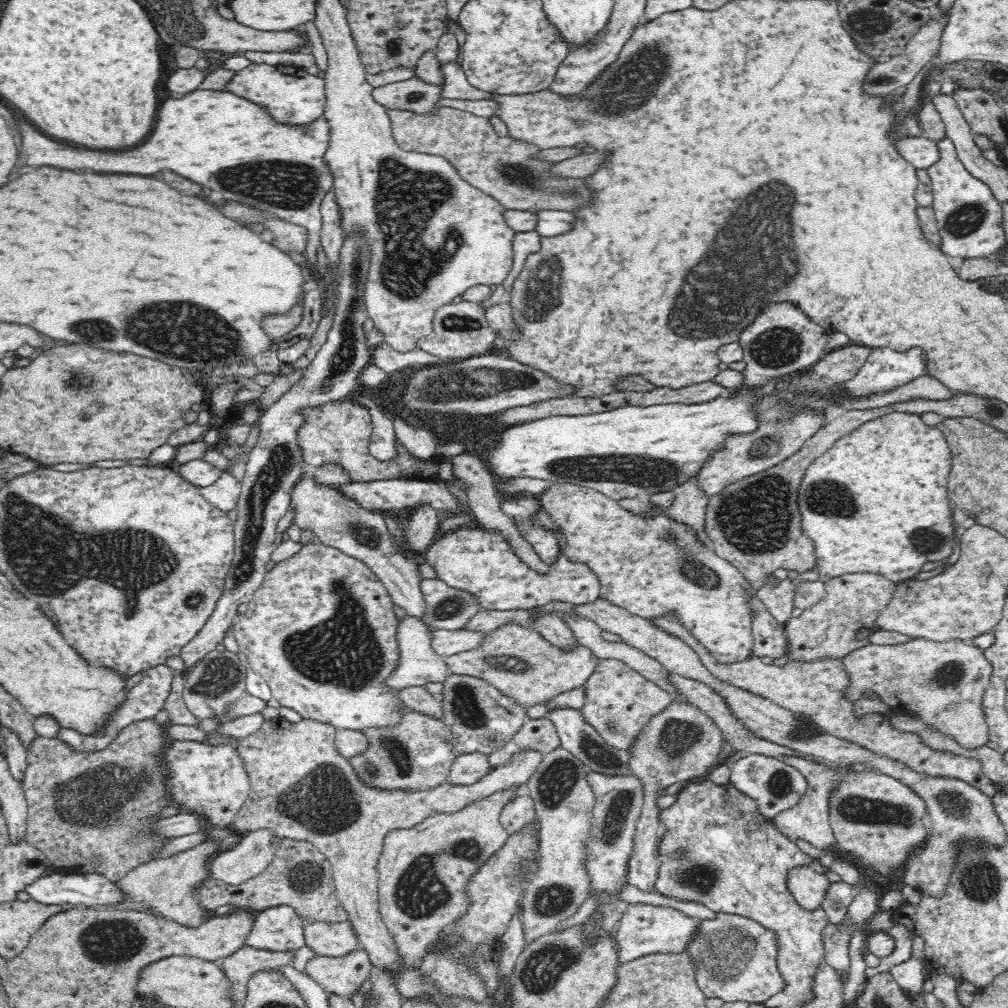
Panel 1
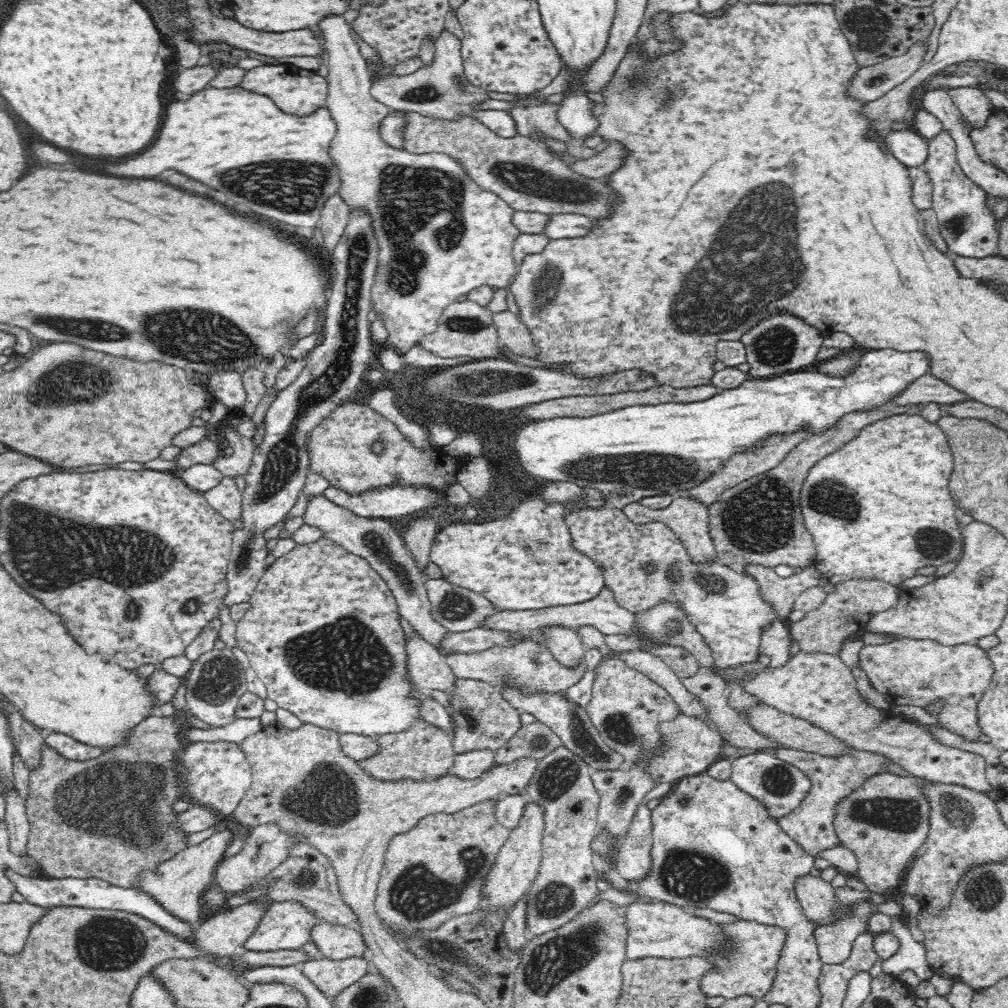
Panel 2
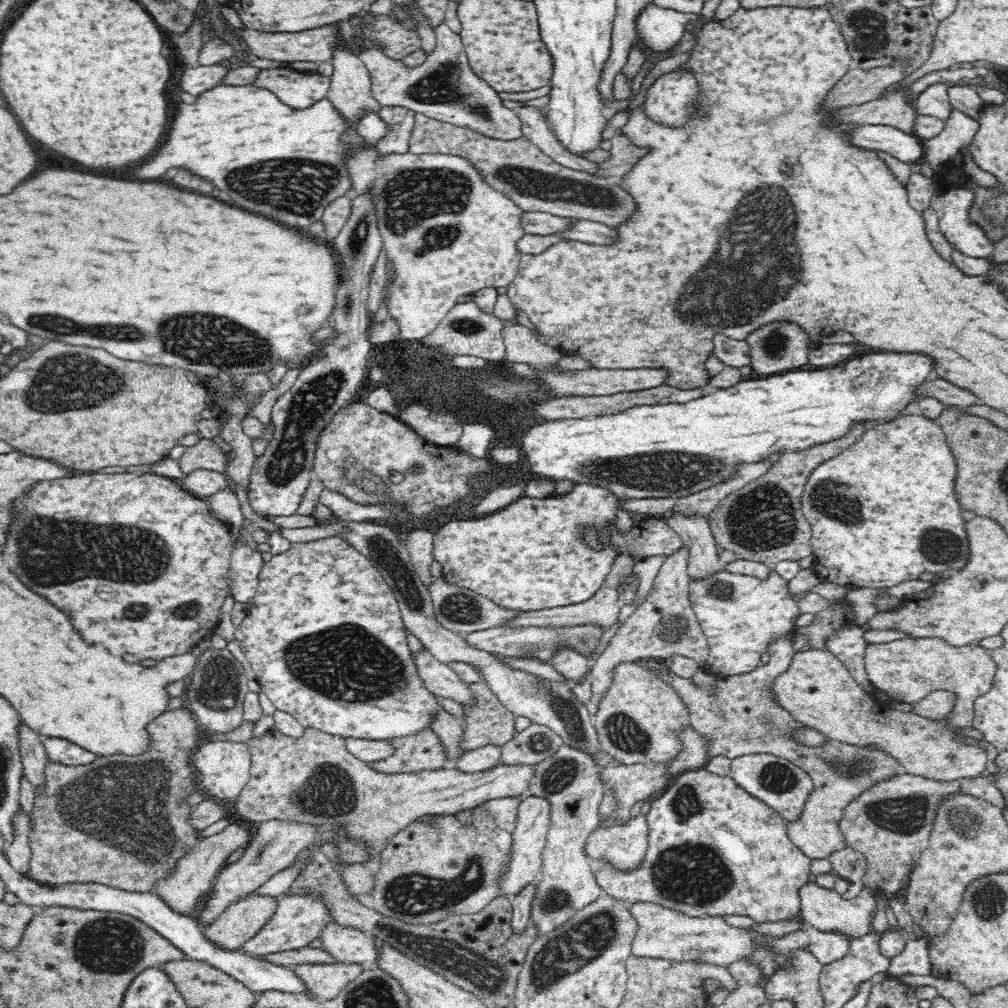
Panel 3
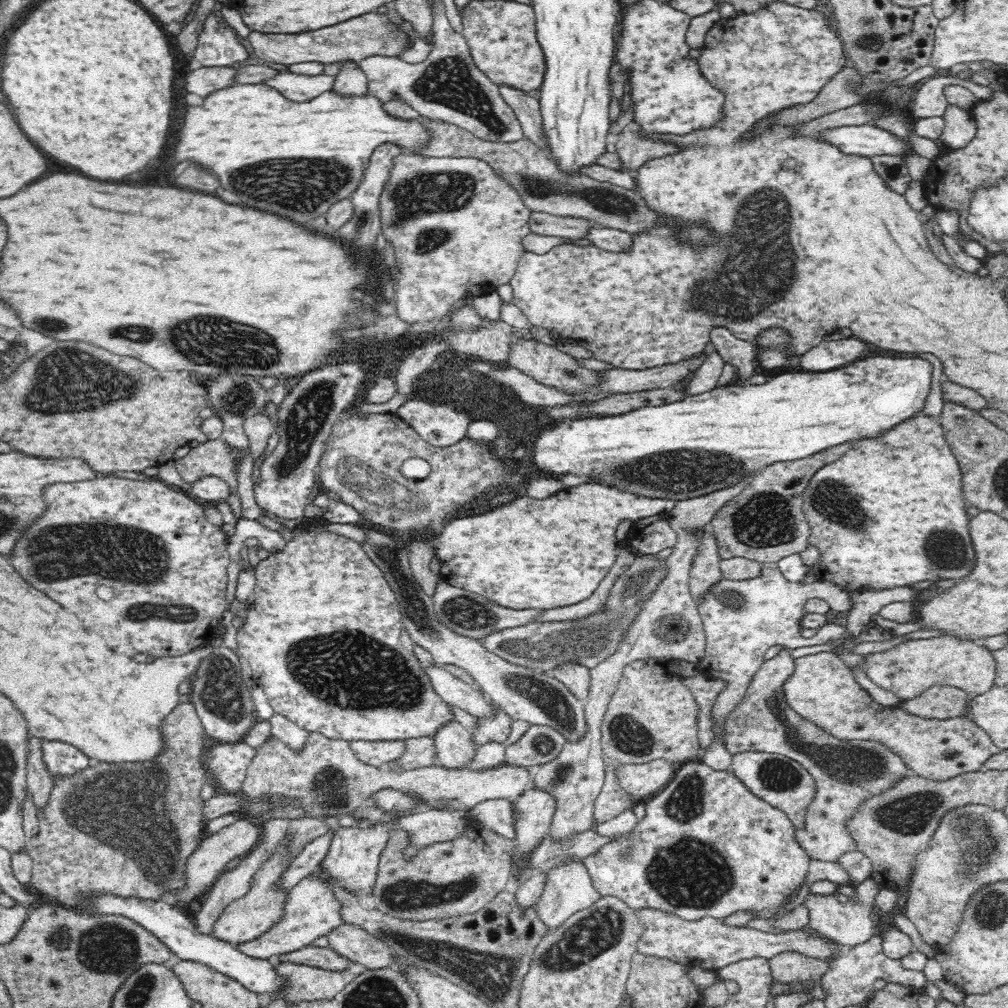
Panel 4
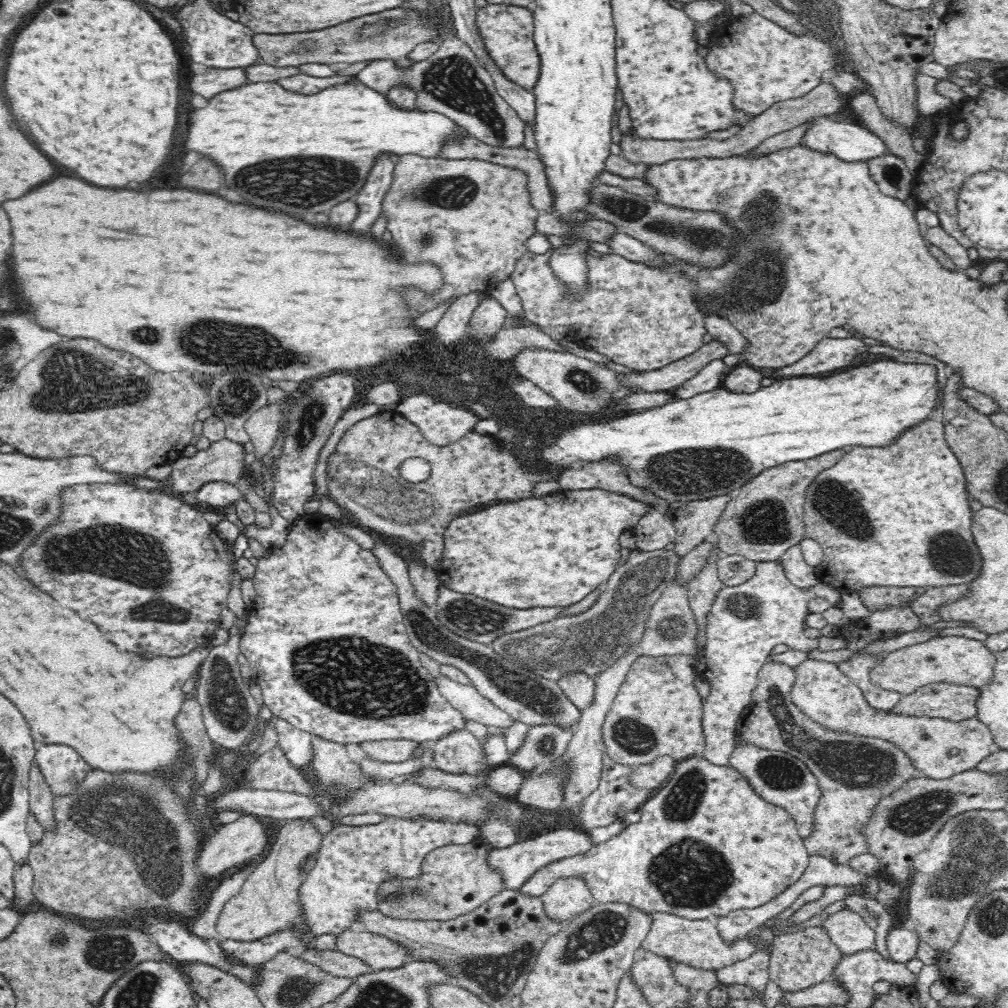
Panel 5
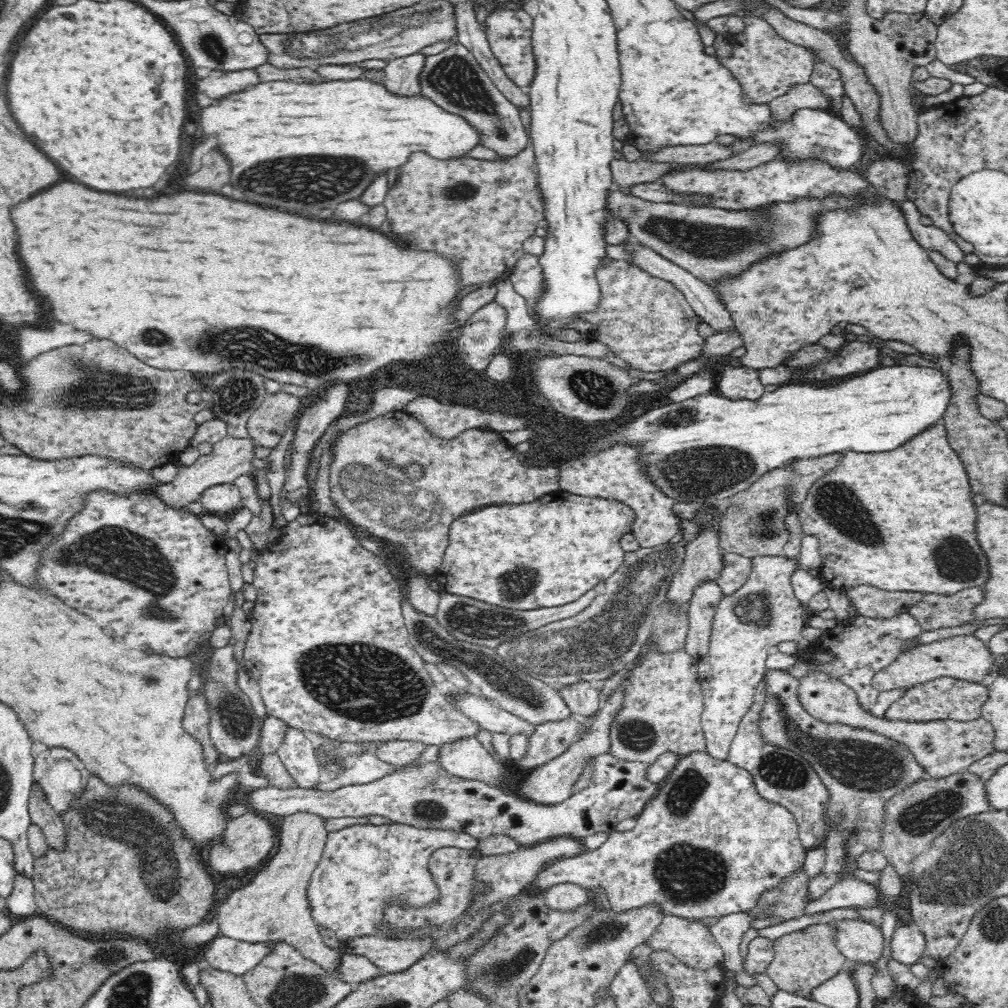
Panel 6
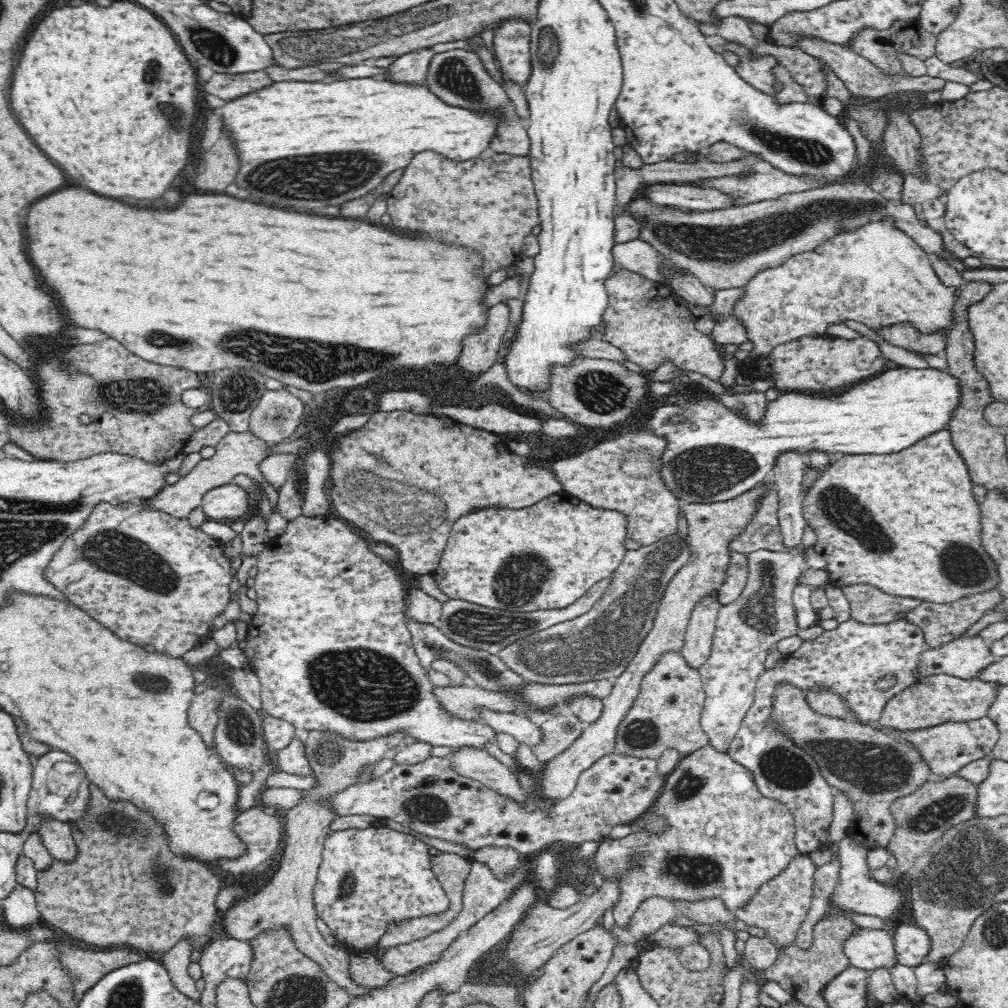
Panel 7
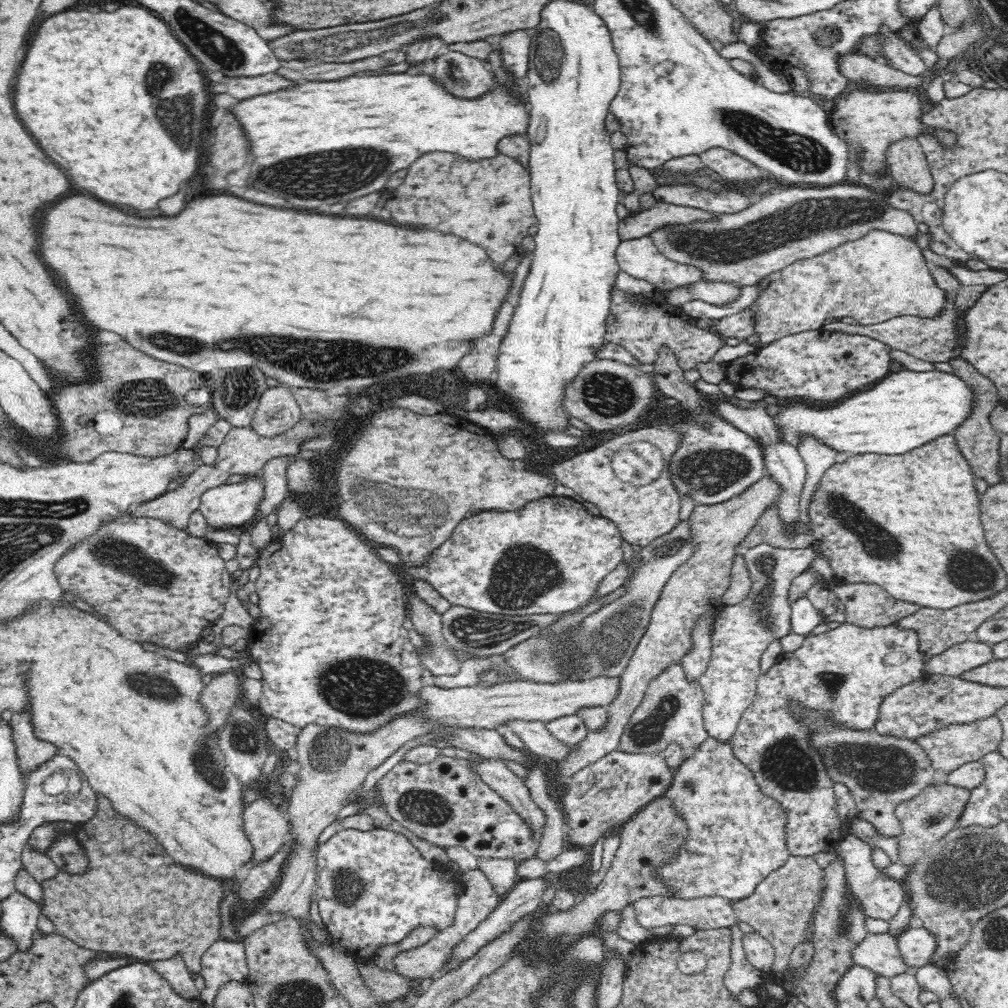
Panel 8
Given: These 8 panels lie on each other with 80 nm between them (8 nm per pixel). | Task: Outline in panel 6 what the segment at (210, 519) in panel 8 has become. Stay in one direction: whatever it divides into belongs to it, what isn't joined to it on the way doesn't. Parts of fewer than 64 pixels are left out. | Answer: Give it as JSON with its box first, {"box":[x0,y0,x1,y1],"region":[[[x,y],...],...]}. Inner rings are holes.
{"box":[199,483,242,519],"region":[[[233,483],[210,486],[203,492],[199,501],[210,514],[224,514],[226,519],[242,507],[238,486]]]}

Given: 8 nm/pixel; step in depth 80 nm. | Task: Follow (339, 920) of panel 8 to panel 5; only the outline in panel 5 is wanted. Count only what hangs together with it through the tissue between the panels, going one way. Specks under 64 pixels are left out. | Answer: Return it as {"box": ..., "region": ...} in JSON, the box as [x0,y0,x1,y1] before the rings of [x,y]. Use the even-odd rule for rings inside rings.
{"box":[221,816,481,965],"region":[[[392,816],[377,824],[341,825],[339,828],[332,828],[323,836],[316,864],[298,886],[298,903],[302,909],[298,922],[248,943],[223,939],[221,947],[244,965],[262,965],[271,961],[279,952],[305,946],[305,938],[308,935],[316,938],[321,934],[340,934],[344,928],[350,928],[358,920],[358,910],[378,909],[376,892],[380,882],[384,882],[390,876],[414,878],[420,874],[422,860],[430,850],[446,844],[468,844],[476,836],[481,836],[476,824],[470,824],[465,820],[452,822],[445,818],[434,820],[423,816]]]}

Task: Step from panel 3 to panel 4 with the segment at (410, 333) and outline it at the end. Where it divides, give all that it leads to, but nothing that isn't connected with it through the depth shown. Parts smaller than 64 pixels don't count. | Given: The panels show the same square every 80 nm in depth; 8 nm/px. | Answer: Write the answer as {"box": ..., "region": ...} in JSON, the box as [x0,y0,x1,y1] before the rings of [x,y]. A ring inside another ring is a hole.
{"box":[331,60,531,334],"region":[[[341,60],[339,64],[340,71],[335,76],[331,90],[334,90],[334,93],[338,93],[344,97],[365,97],[368,95],[368,78],[364,69],[360,67],[360,64],[354,63],[352,60]],[[408,154],[406,158],[393,158],[392,162],[392,174],[379,200],[382,234],[396,248],[396,262],[402,276],[394,300],[396,312],[400,320],[410,324],[410,334],[436,332],[444,314],[460,299],[495,292],[499,286],[511,282],[520,256],[525,253],[522,239],[531,233],[528,227],[531,210],[484,160],[424,155],[412,158]]]}

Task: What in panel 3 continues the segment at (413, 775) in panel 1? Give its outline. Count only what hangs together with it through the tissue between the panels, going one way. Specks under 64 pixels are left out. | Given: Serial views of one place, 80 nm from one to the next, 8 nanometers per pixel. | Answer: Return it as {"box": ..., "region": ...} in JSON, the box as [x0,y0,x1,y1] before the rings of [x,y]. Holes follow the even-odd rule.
{"box":[368,727,452,773],"region":[[[429,727],[410,736],[388,738],[394,752],[368,766],[380,773],[417,773],[448,768],[452,761],[440,737]]]}

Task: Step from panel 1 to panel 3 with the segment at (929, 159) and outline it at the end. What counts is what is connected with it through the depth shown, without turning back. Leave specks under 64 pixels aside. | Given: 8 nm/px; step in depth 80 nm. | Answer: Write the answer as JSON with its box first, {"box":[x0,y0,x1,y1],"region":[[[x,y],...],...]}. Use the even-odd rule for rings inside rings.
{"box":[850,125,925,164],"region":[[[859,125],[852,129],[850,142],[866,151],[884,151],[894,158],[916,164],[925,156],[925,142],[893,126]]]}

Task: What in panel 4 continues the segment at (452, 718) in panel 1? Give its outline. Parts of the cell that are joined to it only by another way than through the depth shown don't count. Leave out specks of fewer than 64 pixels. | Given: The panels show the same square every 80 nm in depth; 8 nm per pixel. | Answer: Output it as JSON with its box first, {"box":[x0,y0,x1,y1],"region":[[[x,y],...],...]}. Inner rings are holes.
{"box":[470,701,513,747],"region":[[[490,701],[490,705],[492,705],[490,714],[476,716],[476,723],[470,729],[472,743],[476,747],[492,741],[506,743],[511,733],[510,726],[513,721],[511,716],[502,707],[498,708],[493,701]]]}

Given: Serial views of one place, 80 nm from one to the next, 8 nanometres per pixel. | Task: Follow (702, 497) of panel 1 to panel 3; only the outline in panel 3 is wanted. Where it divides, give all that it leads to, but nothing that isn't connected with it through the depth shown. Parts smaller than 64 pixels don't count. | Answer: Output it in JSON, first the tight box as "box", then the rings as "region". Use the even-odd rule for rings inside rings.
{"box":[628,508,724,578],"region":[[[676,508],[656,515],[640,515],[634,511],[628,511],[628,514],[635,524],[647,519],[658,519],[680,535],[683,546],[689,551],[689,578],[706,578],[724,568],[708,518],[702,515],[684,515],[682,511],[676,511]]]}

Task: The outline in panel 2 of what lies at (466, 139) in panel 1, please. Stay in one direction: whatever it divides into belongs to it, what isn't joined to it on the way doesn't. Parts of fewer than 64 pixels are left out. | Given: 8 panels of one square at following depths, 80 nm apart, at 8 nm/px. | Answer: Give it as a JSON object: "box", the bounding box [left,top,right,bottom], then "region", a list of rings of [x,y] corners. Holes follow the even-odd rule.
{"box":[400,111,614,218],"region":[[[400,111],[406,119],[402,148],[419,156],[428,153],[451,156],[476,185],[498,195],[514,210],[547,215],[568,212],[600,218],[608,214],[608,208],[614,202],[614,194],[602,179],[591,179],[570,171],[564,160],[553,158],[541,142],[524,136],[502,138],[471,114],[460,114],[458,118],[448,120]]]}

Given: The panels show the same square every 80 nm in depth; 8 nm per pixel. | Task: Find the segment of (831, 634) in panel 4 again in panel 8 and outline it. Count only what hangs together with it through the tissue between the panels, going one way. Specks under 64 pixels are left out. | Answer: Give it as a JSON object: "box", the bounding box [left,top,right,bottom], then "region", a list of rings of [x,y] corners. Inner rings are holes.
{"box":[699,544,819,743],"region":[[[760,544],[756,548],[750,548],[742,552],[747,569],[750,573],[750,592],[748,596],[732,606],[723,605],[715,616],[715,629],[712,637],[711,658],[704,674],[700,674],[699,683],[704,691],[705,703],[703,706],[703,725],[708,734],[720,743],[728,743],[736,732],[738,723],[746,709],[754,702],[757,682],[763,673],[760,669],[762,653],[774,642],[792,633],[792,611],[789,599],[792,581],[799,574],[808,570],[810,564],[819,557],[815,546],[805,550],[780,550],[768,544]]]}

